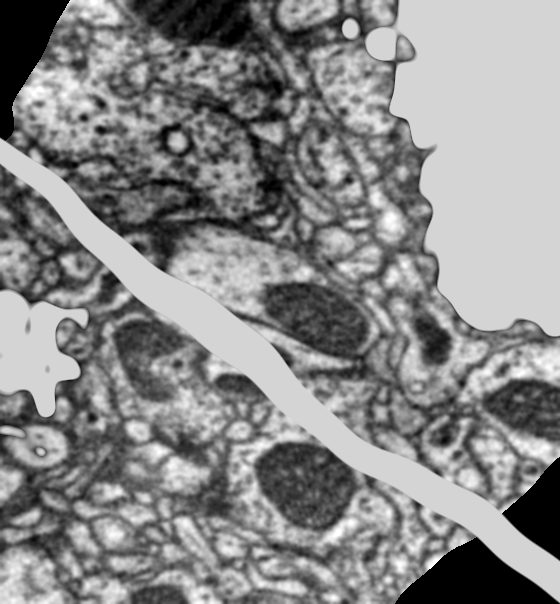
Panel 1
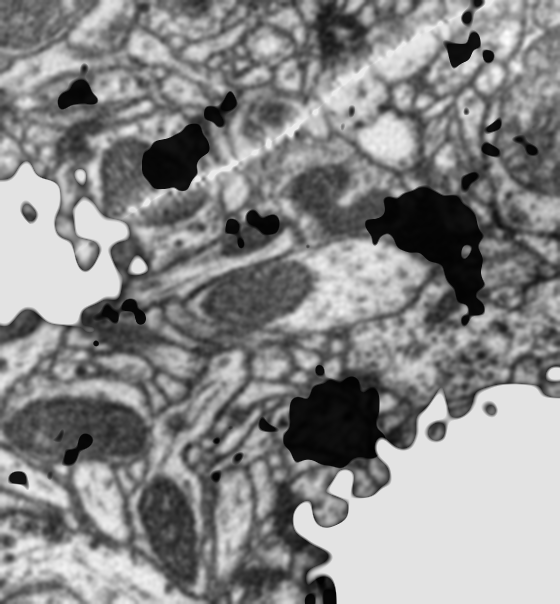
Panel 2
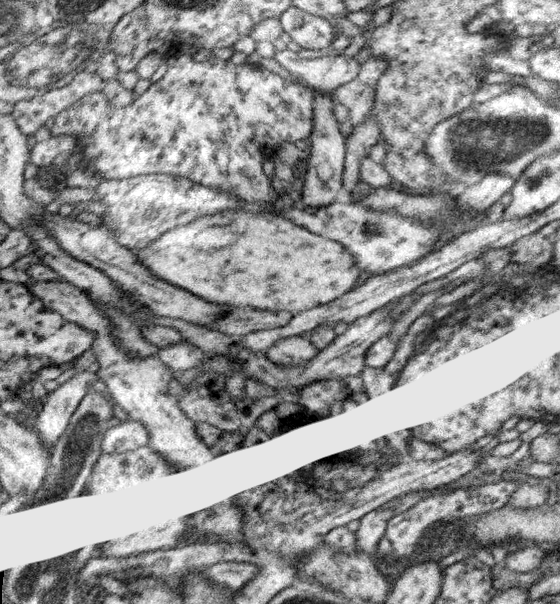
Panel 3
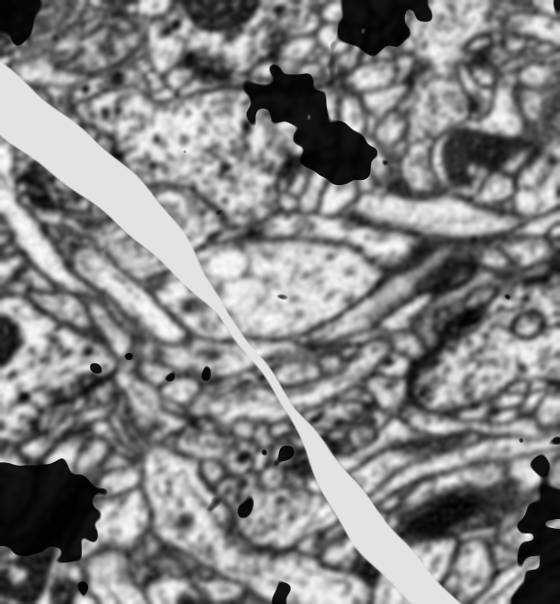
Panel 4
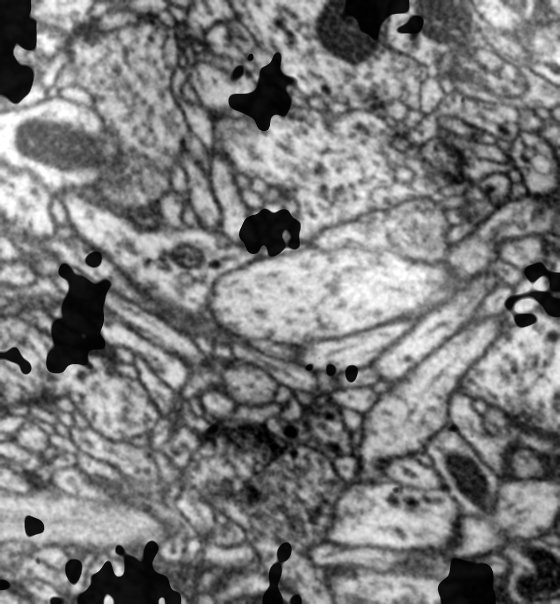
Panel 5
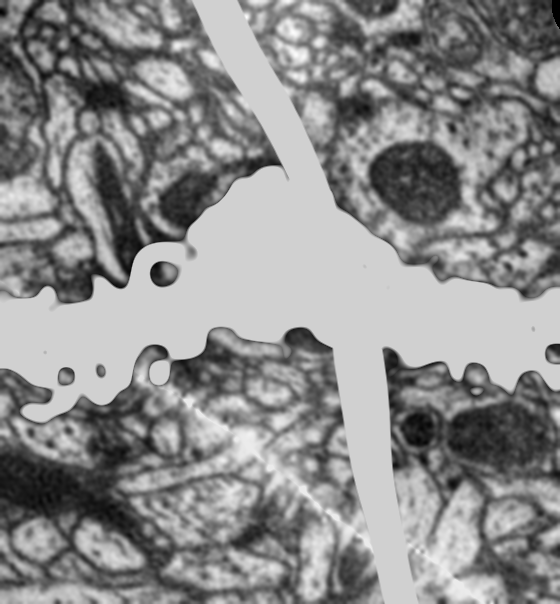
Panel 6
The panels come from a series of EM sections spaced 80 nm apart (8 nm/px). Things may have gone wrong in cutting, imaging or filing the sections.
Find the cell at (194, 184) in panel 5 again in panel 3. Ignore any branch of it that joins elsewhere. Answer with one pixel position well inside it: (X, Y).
(366, 135)

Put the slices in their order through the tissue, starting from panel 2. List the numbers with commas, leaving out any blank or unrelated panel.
2, 1, 6, 4, 3, 5

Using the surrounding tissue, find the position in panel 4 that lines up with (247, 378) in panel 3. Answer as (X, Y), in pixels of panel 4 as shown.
(253, 411)

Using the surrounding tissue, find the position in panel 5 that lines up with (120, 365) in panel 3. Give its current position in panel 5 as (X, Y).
(425, 406)

